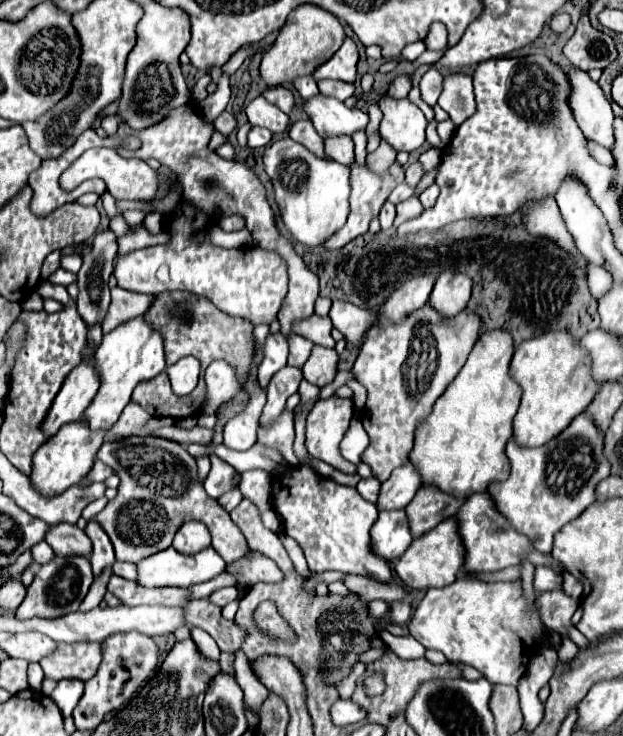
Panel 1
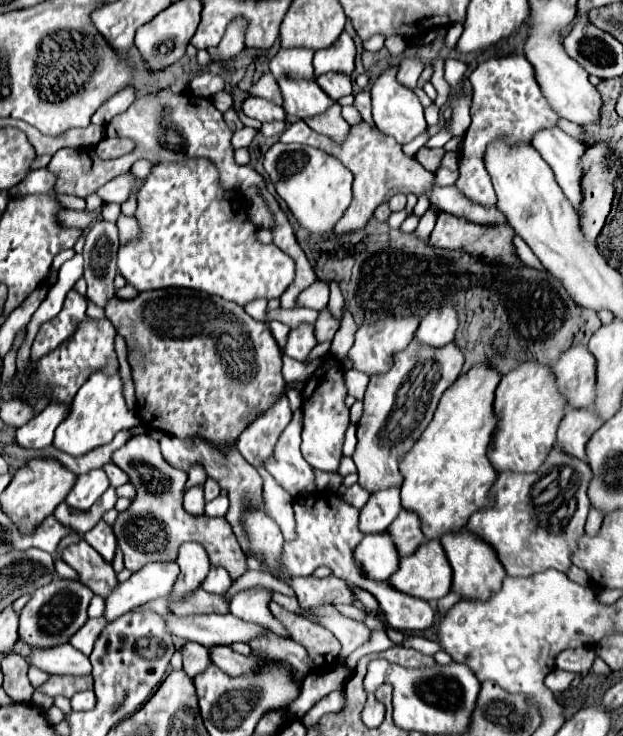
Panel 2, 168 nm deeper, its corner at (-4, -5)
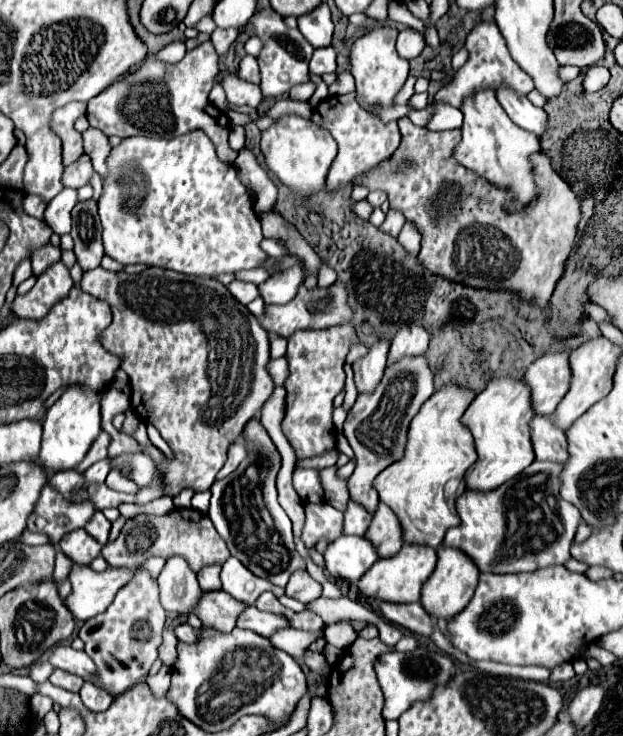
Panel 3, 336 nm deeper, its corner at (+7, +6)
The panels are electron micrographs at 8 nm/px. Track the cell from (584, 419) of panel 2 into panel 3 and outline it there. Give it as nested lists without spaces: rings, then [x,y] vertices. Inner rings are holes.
[[[534,416],[530,422],[532,446],[536,460],[550,460],[564,464],[568,460],[568,450],[564,442],[564,432],[554,426],[552,416]]]

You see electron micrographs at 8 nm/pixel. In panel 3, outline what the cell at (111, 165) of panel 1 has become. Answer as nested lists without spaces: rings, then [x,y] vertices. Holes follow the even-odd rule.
[[[82,154],[74,164],[70,164],[70,166],[64,168],[62,182],[68,188],[82,188],[82,186],[90,184],[92,176],[94,176],[92,162],[90,162],[90,158],[86,154]]]

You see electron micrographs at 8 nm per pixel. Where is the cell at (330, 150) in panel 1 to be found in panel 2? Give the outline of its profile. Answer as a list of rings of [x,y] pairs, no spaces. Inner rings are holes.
[[[333,103],[329,109],[325,109],[325,113],[315,115],[315,117],[307,117],[305,123],[317,131],[323,133],[327,137],[331,137],[335,143],[343,143],[345,135],[349,133],[349,123],[341,117],[341,105]]]

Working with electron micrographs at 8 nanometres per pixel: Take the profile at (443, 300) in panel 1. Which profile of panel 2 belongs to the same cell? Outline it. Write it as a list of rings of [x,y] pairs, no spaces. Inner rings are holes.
[[[445,305],[437,311],[429,311],[429,315],[421,319],[415,339],[423,347],[439,349],[453,341],[455,331],[457,331],[457,313],[453,311],[453,307]]]

